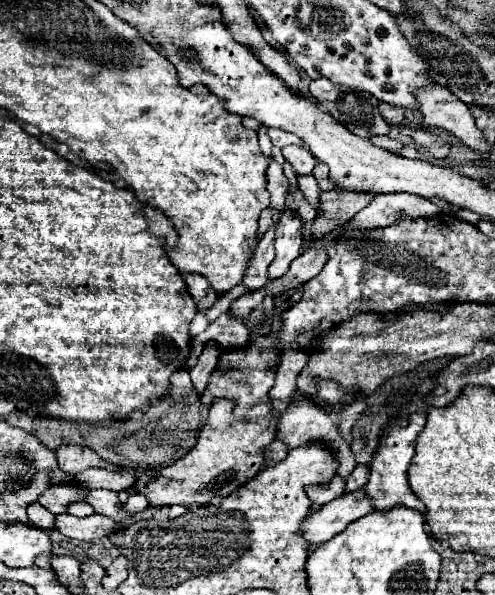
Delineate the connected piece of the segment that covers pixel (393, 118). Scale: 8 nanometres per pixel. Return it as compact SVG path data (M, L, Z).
M380 103L380 115L388 121L388 125L400 125L404 121L404 111L396 109L396 107L386 107L384 103Z

